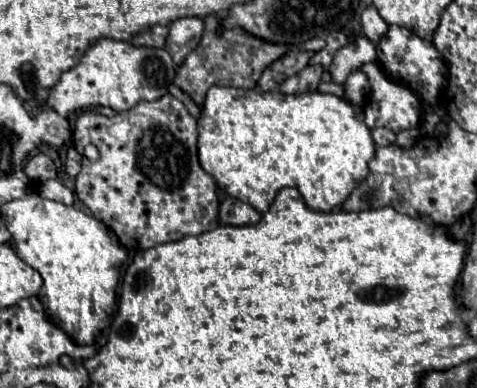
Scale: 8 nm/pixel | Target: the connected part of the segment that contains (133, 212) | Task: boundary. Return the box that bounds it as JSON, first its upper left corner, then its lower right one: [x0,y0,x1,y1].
[74,93,218,249]

